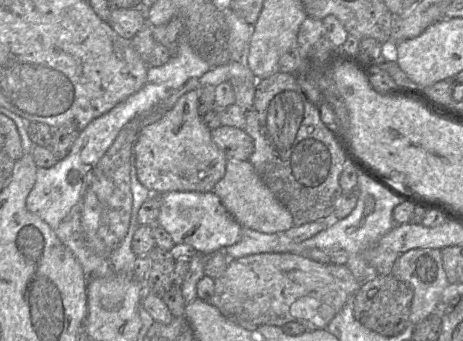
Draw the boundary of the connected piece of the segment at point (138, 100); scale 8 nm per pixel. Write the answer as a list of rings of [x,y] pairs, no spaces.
[[[182,34],[177,42],[179,48],[177,54],[171,57],[170,60],[162,66],[149,67],[147,71],[147,81],[138,92],[129,96],[126,100],[116,105],[107,113],[94,119],[84,129],[82,129],[80,131],[79,137],[75,141],[72,149],[66,157],[58,160],[58,162],[50,168],[39,167],[36,170],[36,181],[26,198],[26,207],[31,213],[37,215],[42,220],[44,220],[52,228],[52,230],[55,232],[61,242],[72,251],[76,259],[79,261],[84,271],[84,274],[87,277],[87,282],[92,278],[107,277],[115,274],[127,274],[134,276],[133,266],[137,256],[132,251],[131,244],[134,232],[139,226],[137,220],[138,211],[142,204],[153,195],[150,190],[148,190],[144,185],[140,183],[137,177],[135,167],[135,147],[137,141],[139,139],[141,131],[146,126],[159,121],[169,110],[174,107],[174,105],[182,95],[191,90],[199,89],[201,87],[199,82],[201,76],[211,69],[210,65],[195,53],[195,51],[192,49],[188,41],[186,41],[186,38],[182,36]]]

